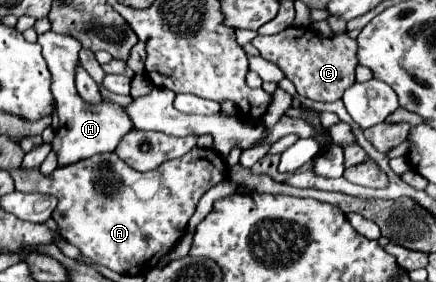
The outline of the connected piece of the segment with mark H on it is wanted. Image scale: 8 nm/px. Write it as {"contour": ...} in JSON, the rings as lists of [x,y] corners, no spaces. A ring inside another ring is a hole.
{"contour":[[[45,32],[39,36],[37,42],[43,48],[43,58],[49,66],[51,80],[53,80],[51,92],[59,114],[59,130],[51,146],[53,150],[59,152],[59,166],[79,162],[93,154],[113,152],[115,146],[123,140],[123,134],[133,130],[133,122],[131,118],[127,118],[127,112],[119,104],[113,104],[109,100],[101,100],[99,104],[89,104],[83,102],[83,98],[79,98],[75,87],[75,67],[79,61],[81,44],[75,38],[57,32]]]}

